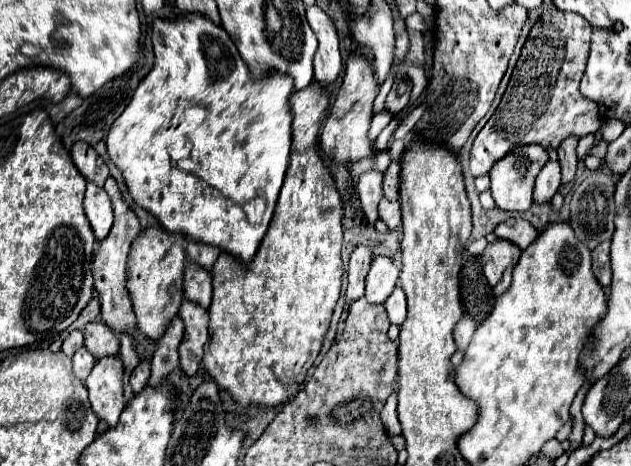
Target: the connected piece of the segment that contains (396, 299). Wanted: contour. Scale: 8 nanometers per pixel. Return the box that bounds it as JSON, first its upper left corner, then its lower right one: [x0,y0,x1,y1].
[384,286,406,324]

